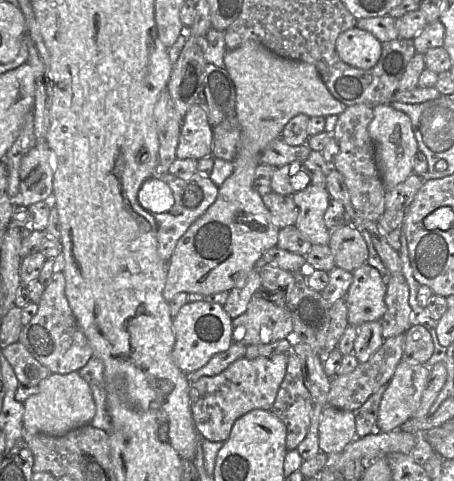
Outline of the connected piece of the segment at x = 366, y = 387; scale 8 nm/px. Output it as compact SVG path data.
M405 334L384 339L381 347L364 363L350 373L335 375L330 381L328 393L328 406L346 411L354 411L360 408L367 399L381 386L387 385L394 375L395 369L403 358Z

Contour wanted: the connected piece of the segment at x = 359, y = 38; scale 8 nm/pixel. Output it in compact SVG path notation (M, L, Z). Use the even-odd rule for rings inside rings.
M355 26L338 36L336 52L348 65L370 69L376 65L381 56L382 43L369 31Z

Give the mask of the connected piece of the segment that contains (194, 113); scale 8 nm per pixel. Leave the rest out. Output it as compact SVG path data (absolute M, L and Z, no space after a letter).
M197 103L185 114L176 148L177 159L212 156L213 133L205 108Z

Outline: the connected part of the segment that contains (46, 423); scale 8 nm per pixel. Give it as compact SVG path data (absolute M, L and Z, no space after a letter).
M77 371L68 374L50 374L41 380L38 393L23 402L23 428L49 436L61 437L73 429L90 424L96 413L96 404L88 383Z

